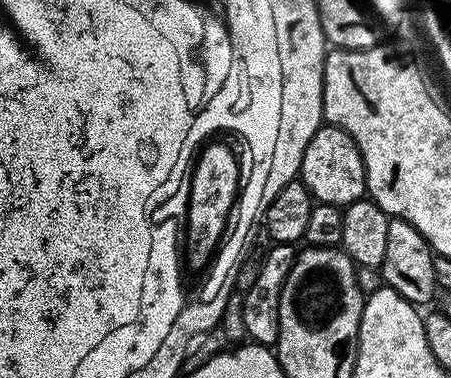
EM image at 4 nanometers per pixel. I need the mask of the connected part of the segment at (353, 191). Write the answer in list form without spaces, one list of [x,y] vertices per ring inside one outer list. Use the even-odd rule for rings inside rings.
[[[332,125],[317,128],[301,154],[299,182],[316,202],[330,203],[332,207],[342,209],[366,194],[365,166],[357,146],[346,131]]]

